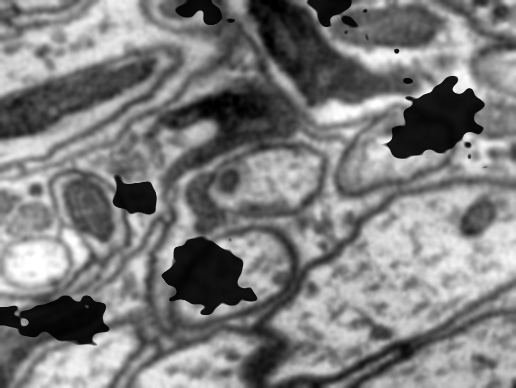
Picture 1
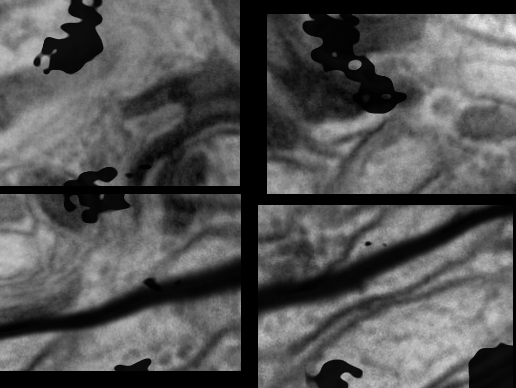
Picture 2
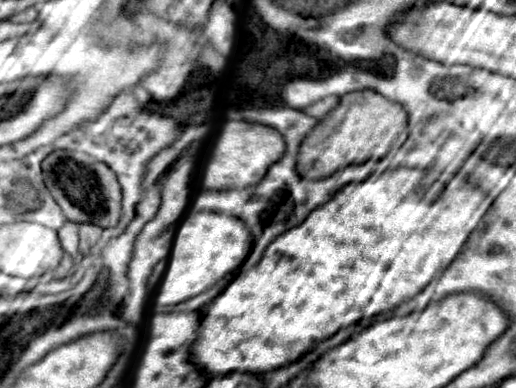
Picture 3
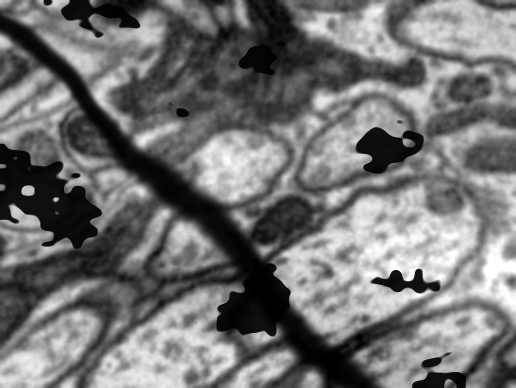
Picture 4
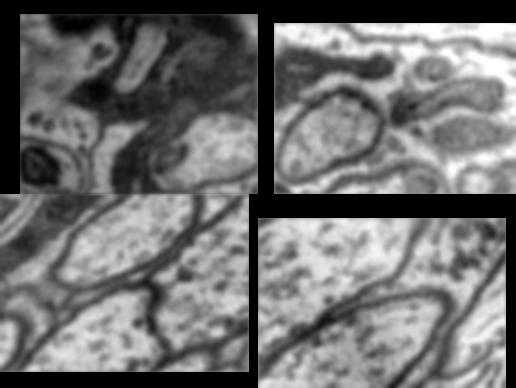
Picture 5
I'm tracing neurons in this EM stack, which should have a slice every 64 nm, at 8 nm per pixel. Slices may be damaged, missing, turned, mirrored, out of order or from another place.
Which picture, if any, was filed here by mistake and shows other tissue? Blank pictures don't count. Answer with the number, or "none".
none

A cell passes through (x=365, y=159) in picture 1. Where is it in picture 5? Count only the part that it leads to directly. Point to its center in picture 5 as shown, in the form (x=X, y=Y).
(x=343, y=126)

